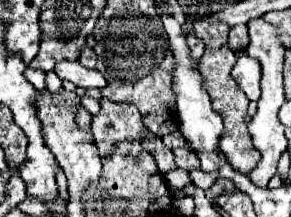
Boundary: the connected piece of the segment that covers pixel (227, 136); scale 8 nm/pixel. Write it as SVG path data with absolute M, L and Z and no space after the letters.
M193 19L193 27L195 27L197 35L201 35L201 39L205 43L205 53L203 53L201 61L199 61L201 75L205 77L205 87L207 87L207 91L211 95L213 111L223 117L223 125L225 125L225 131L221 135L221 151L223 151L223 155L231 163L235 163L235 171L237 173L249 175L257 167L257 163L261 161L261 153L253 147L253 143L249 139L247 123L245 123L249 99L237 87L237 83L231 79L231 69L233 69L233 63L235 63L237 55L227 49L227 33L229 33L229 27L225 27L225 23L205 23L203 19L201 21Z

